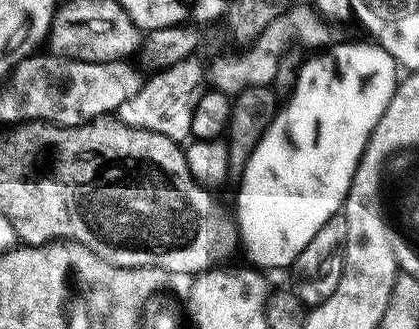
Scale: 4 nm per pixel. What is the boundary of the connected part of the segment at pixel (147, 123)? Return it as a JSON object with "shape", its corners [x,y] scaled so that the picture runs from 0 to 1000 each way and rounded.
{"shape":[[[403,207],[368,222],[375,225],[368,237],[353,234],[313,304],[284,316],[274,340],[279,368],[313,389],[379,401],[425,438],[439,435],[456,410],[456,353],[465,340],[465,316],[484,283],[477,231],[461,213],[442,210],[451,207]]]}

